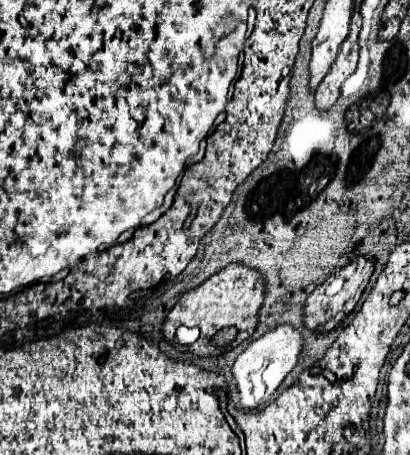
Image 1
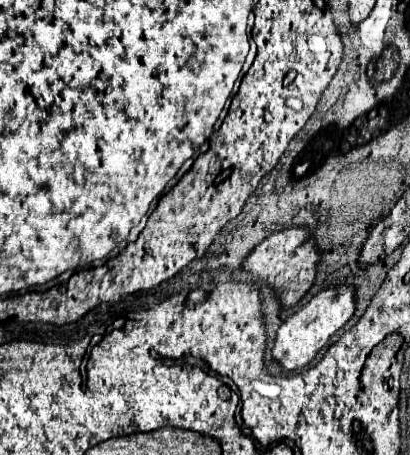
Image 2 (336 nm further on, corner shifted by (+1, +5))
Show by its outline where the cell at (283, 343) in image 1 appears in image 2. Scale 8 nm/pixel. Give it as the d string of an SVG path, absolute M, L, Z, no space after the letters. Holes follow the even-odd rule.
M341 283L335 289L325 289L317 293L305 307L301 307L297 313L293 313L277 331L273 357L281 361L287 369L301 369L305 367L331 339L333 333L337 333L355 313L355 287Z

